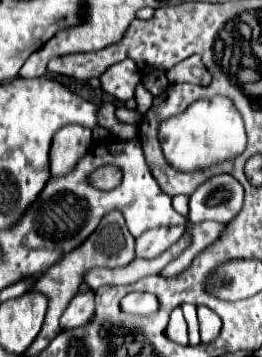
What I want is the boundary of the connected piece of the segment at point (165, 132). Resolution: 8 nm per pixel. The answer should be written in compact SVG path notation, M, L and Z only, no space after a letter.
M224 96L212 100L198 100L182 114L160 124L160 146L172 168L180 172L194 172L240 156L246 148L246 130L240 112Z

